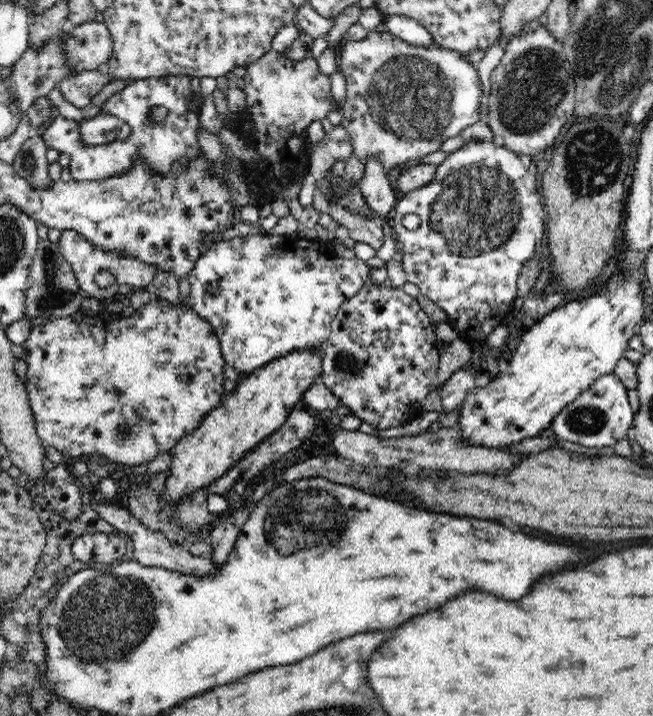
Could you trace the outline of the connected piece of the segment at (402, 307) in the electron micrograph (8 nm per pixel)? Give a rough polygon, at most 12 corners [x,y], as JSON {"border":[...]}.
{"border":[[402,288],[341,304],[322,383],[386,430],[421,412],[443,347]]}

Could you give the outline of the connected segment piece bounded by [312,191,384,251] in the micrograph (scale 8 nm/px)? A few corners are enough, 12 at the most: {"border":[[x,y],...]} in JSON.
{"border":[[316,191],[312,206],[344,225],[355,242],[376,251],[384,232],[376,220],[330,203]]}

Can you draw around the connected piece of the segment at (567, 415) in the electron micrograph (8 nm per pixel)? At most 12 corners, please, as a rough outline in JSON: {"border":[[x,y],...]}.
{"border":[[618,375],[597,378],[554,417],[560,440],[614,447],[635,412]]}

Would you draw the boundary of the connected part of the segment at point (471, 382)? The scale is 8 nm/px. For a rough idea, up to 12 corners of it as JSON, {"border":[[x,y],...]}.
{"border":[[456,370],[440,391],[442,410],[452,412],[477,384],[474,374]]}

